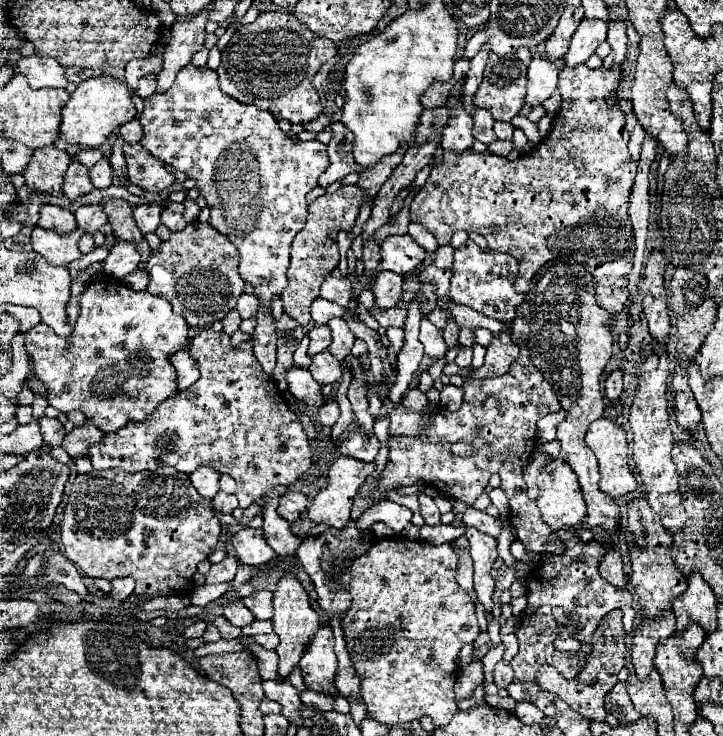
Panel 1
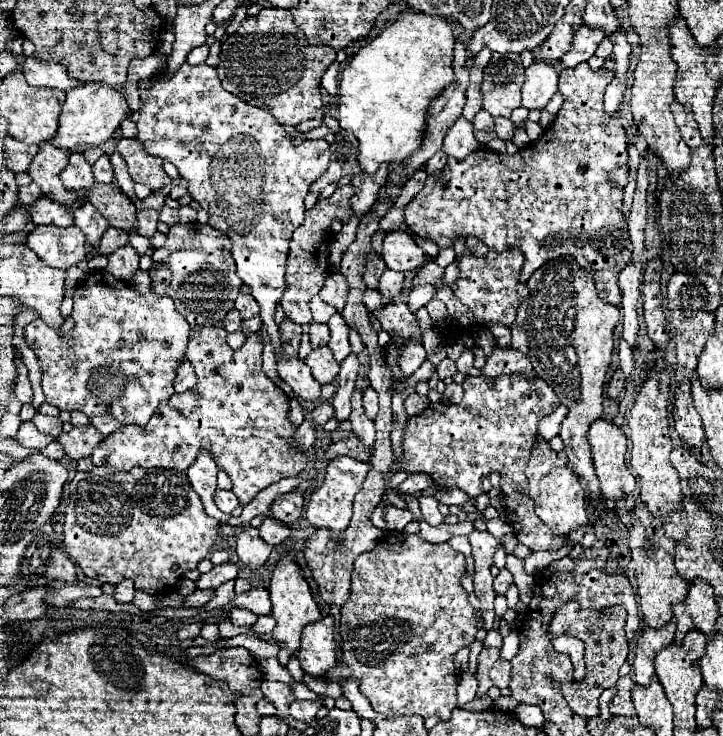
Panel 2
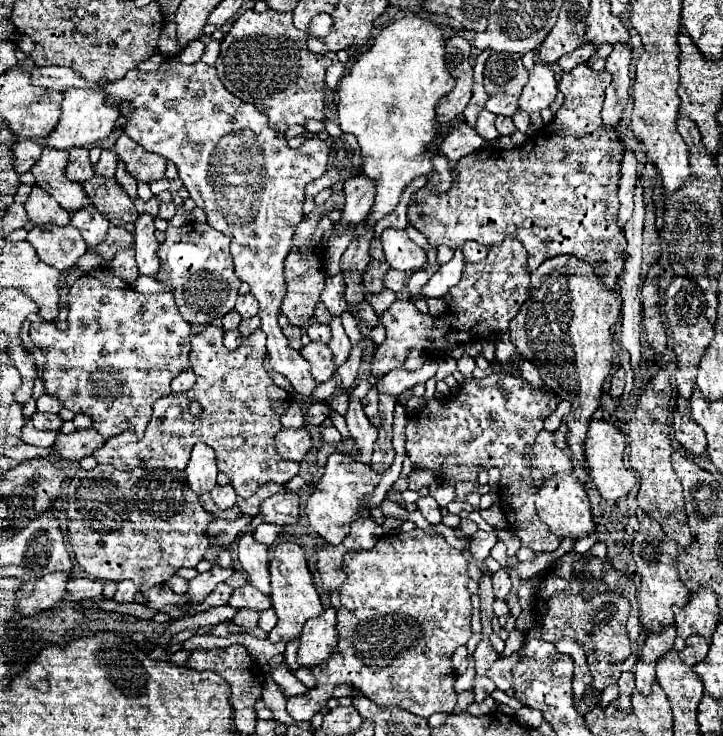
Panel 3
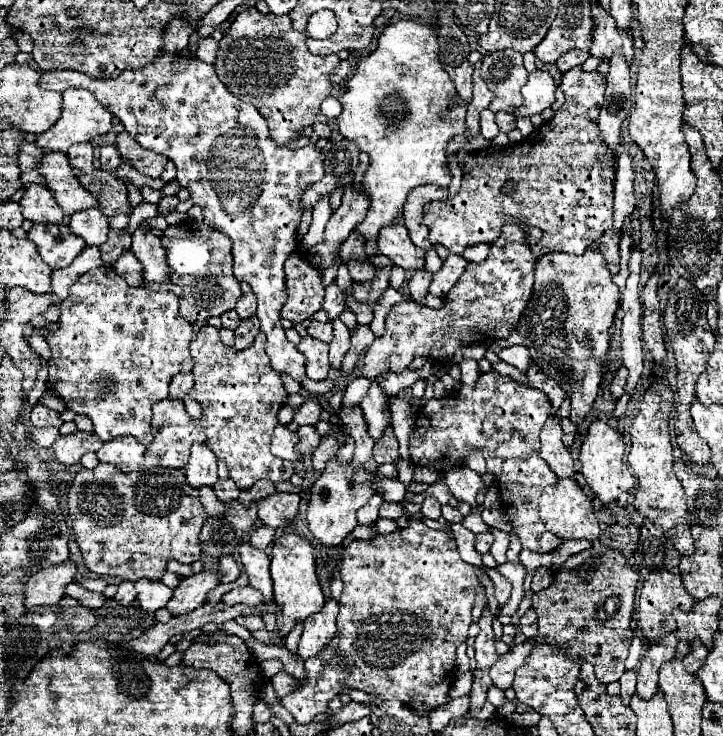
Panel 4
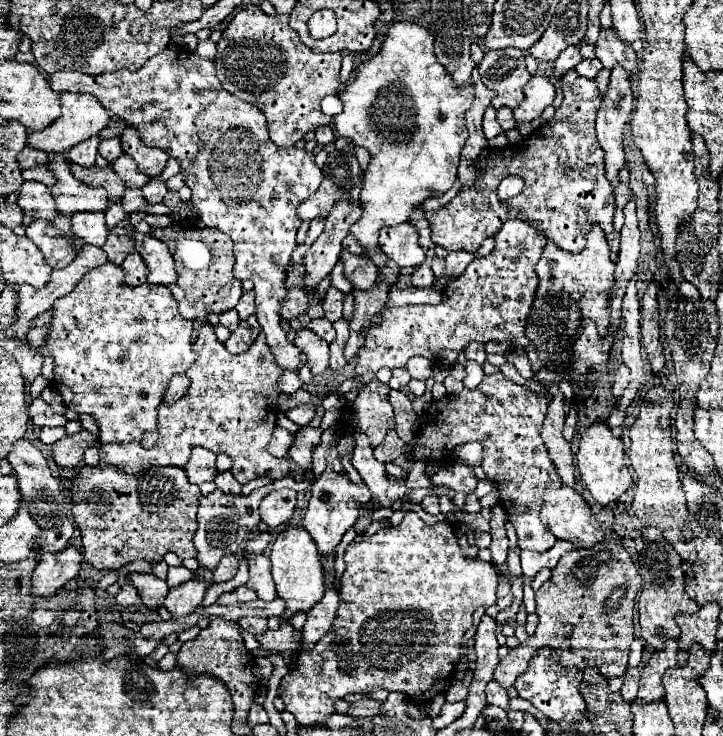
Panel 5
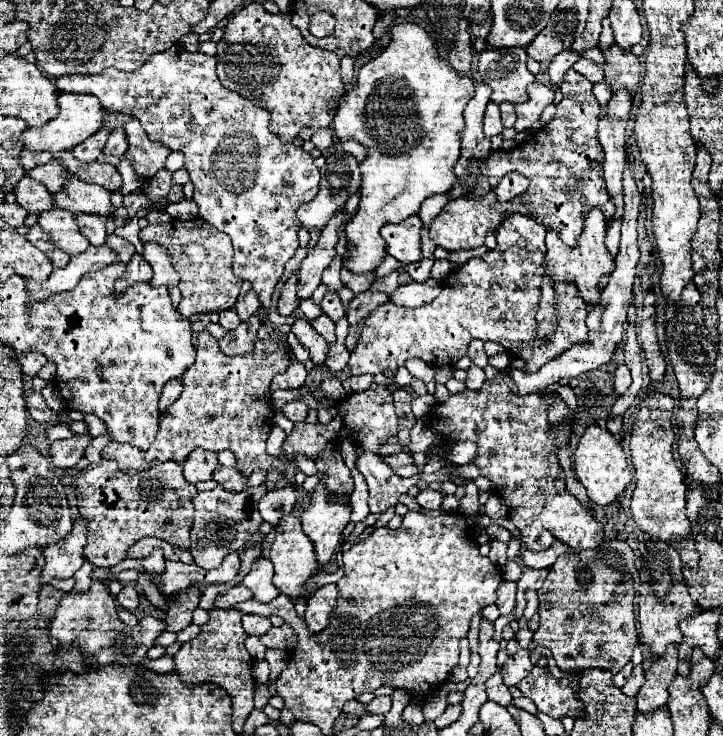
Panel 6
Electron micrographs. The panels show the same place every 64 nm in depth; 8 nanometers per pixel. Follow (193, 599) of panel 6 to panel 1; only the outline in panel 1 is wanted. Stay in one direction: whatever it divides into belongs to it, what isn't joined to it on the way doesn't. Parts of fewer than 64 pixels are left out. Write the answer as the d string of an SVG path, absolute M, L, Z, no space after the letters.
M226 556L222 562L212 564L210 572L206 574L206 584L220 584L220 582L230 582L236 576L236 568L238 568L238 560L236 556Z

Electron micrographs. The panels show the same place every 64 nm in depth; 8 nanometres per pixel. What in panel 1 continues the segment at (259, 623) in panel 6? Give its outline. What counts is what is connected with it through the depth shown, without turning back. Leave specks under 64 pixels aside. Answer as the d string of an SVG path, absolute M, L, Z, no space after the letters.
M234 600L234 602L230 602L230 604L224 608L224 618L226 618L230 624L240 626L240 628L254 622L252 612L250 612L240 600Z

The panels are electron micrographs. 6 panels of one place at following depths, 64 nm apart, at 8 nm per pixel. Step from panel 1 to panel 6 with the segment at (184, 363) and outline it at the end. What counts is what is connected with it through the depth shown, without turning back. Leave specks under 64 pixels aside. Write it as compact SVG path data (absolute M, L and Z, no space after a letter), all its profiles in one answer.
M174 378L170 380L164 390L162 390L162 396L160 396L160 410L164 410L166 406L172 406L172 402L182 394L182 378Z

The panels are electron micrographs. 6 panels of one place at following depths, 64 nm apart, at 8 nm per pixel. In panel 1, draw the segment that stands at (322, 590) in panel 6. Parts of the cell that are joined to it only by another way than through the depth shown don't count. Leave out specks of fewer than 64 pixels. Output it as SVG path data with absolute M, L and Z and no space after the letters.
M328 624L320 626L318 634L312 638L308 652L304 652L300 660L300 670L302 670L302 680L310 690L330 696L340 694L334 684L338 662L334 654L332 628Z

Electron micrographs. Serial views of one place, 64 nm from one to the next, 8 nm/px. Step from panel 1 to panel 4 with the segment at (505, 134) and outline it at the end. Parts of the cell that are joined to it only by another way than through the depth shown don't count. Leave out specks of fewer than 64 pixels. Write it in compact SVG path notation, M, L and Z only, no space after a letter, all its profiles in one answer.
M500 112L500 114L496 114L496 124L498 124L498 128L502 130L502 132L510 132L510 130L514 130L516 128L516 122L514 122L514 116L512 114L506 114L506 112Z

